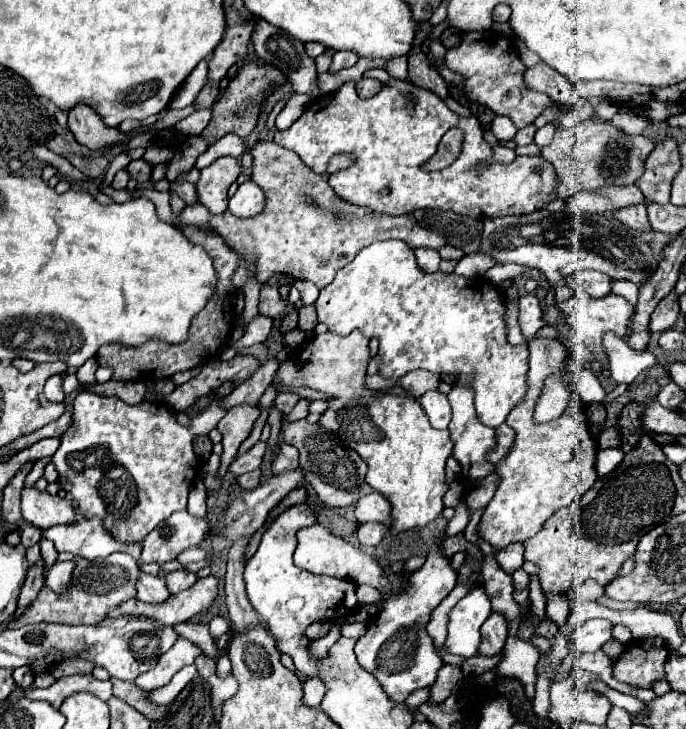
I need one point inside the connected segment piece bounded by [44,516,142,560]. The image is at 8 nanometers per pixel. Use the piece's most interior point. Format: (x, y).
(89, 539)

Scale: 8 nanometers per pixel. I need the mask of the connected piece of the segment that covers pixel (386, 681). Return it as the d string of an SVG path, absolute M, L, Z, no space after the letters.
M442 532L438 536L440 542L430 548L424 566L410 576L410 586L406 588L406 592L402 596L384 600L382 612L376 616L374 622L368 624L366 634L358 638L354 646L360 666L376 676L376 680L382 684L392 702L402 704L414 690L432 686L436 682L438 670L444 664L434 648L432 638L426 632L426 624L430 620L432 610L456 586L458 572L452 568L450 558L442 552L442 540L446 538L446 534Z

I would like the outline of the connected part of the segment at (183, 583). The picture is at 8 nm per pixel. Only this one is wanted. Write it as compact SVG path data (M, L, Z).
M180 568L176 572L166 574L166 584L168 584L168 590L172 592L172 595L176 595L178 592L190 588L196 580L198 580L196 574L190 572L190 570L186 570L186 568Z

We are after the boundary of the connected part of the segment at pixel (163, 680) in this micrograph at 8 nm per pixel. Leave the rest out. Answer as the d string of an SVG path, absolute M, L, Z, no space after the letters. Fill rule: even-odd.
M178 638L176 644L160 656L158 664L154 668L150 668L148 672L140 674L134 682L144 688L144 690L154 690L160 686L166 686L170 682L170 678L184 666L192 664L196 660L196 656L200 656L202 650L198 646L194 646L192 642Z

